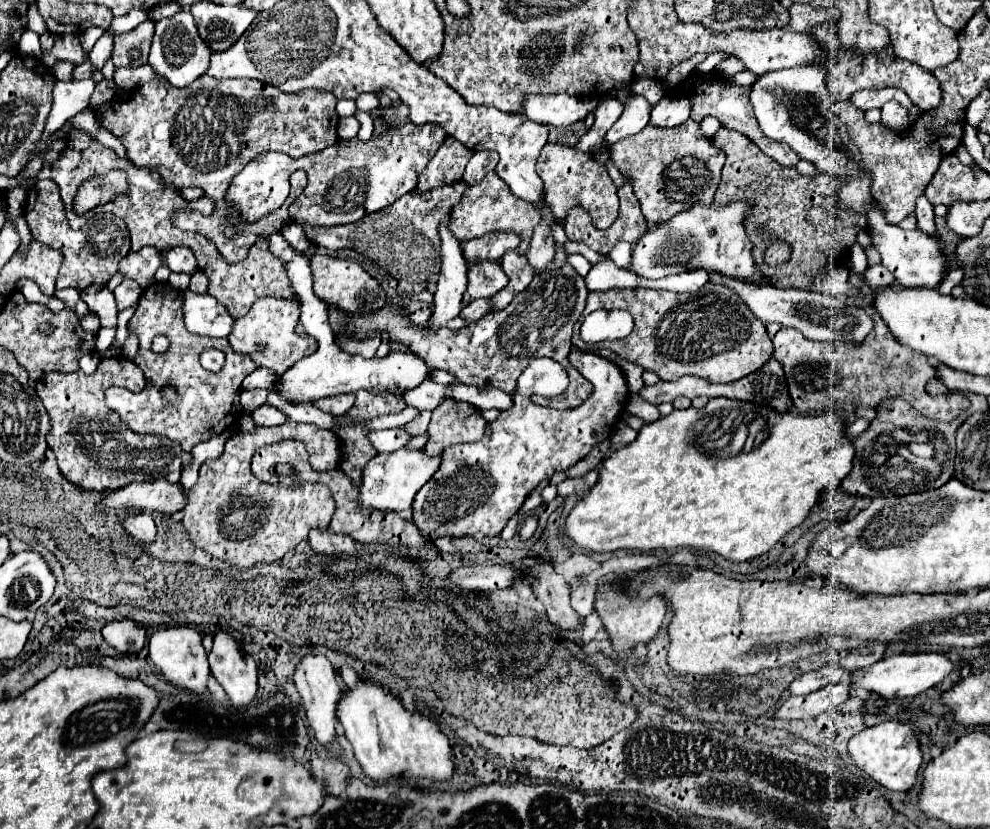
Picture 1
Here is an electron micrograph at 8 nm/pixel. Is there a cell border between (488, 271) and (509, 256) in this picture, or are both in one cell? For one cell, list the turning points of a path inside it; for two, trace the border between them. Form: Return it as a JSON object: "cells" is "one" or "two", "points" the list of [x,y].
{"cells":"two","points":[[490,299],[497,292],[499,292],[499,290],[502,290],[509,283],[509,277],[505,274],[505,271],[503,270],[500,261]]}

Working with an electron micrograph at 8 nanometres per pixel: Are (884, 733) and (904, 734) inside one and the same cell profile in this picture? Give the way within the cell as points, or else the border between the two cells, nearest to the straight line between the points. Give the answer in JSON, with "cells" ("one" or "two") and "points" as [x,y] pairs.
{"cells":"one","points":[[894,738]]}

